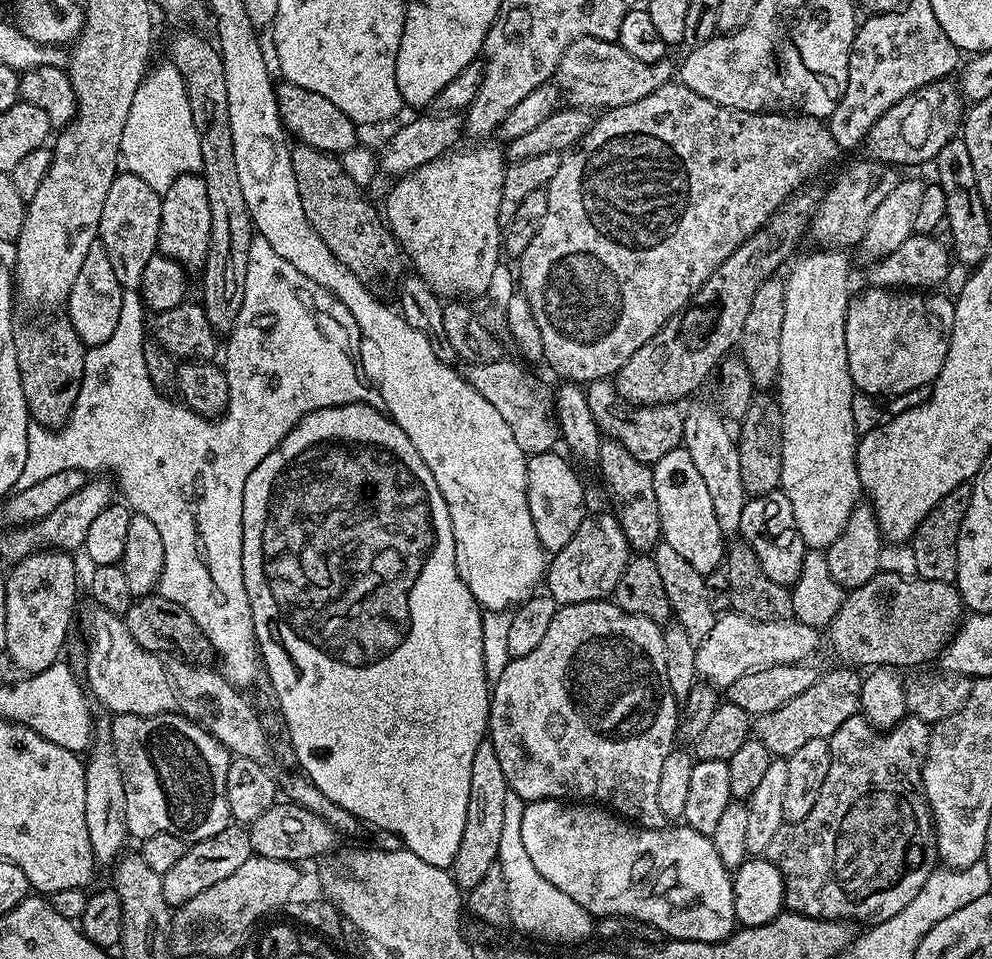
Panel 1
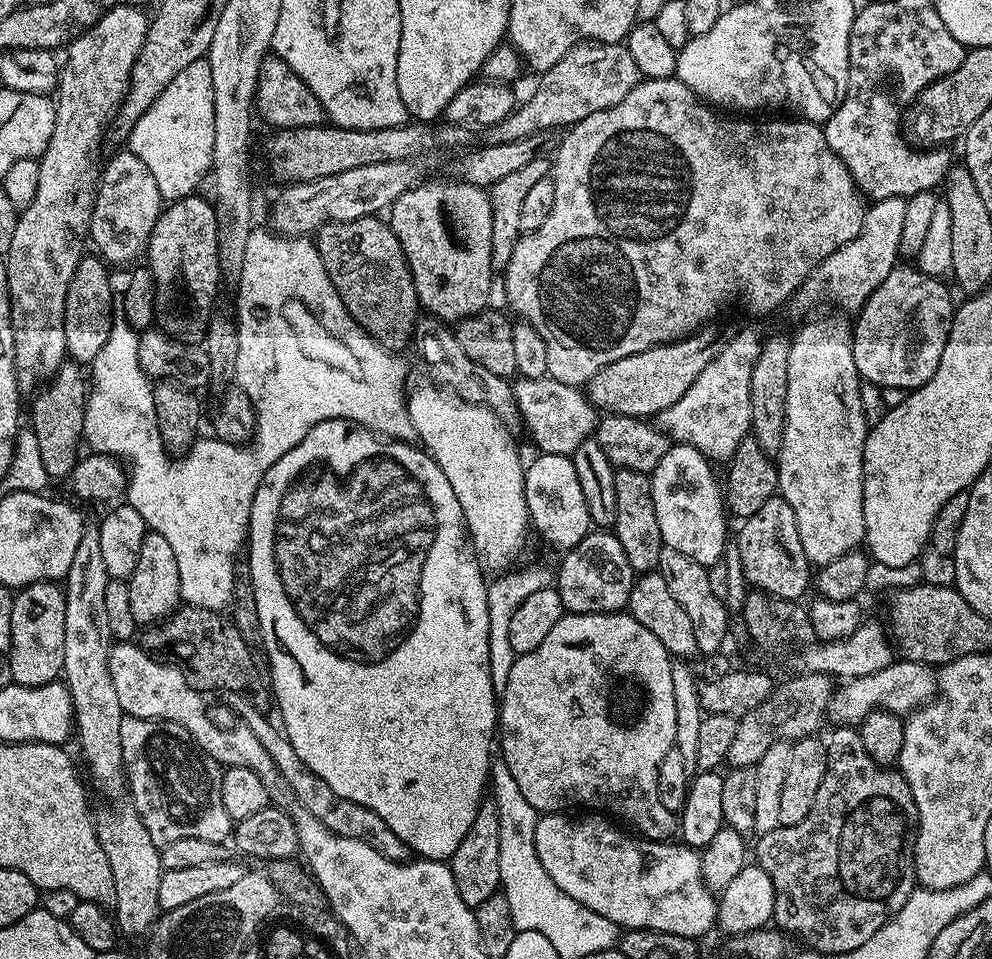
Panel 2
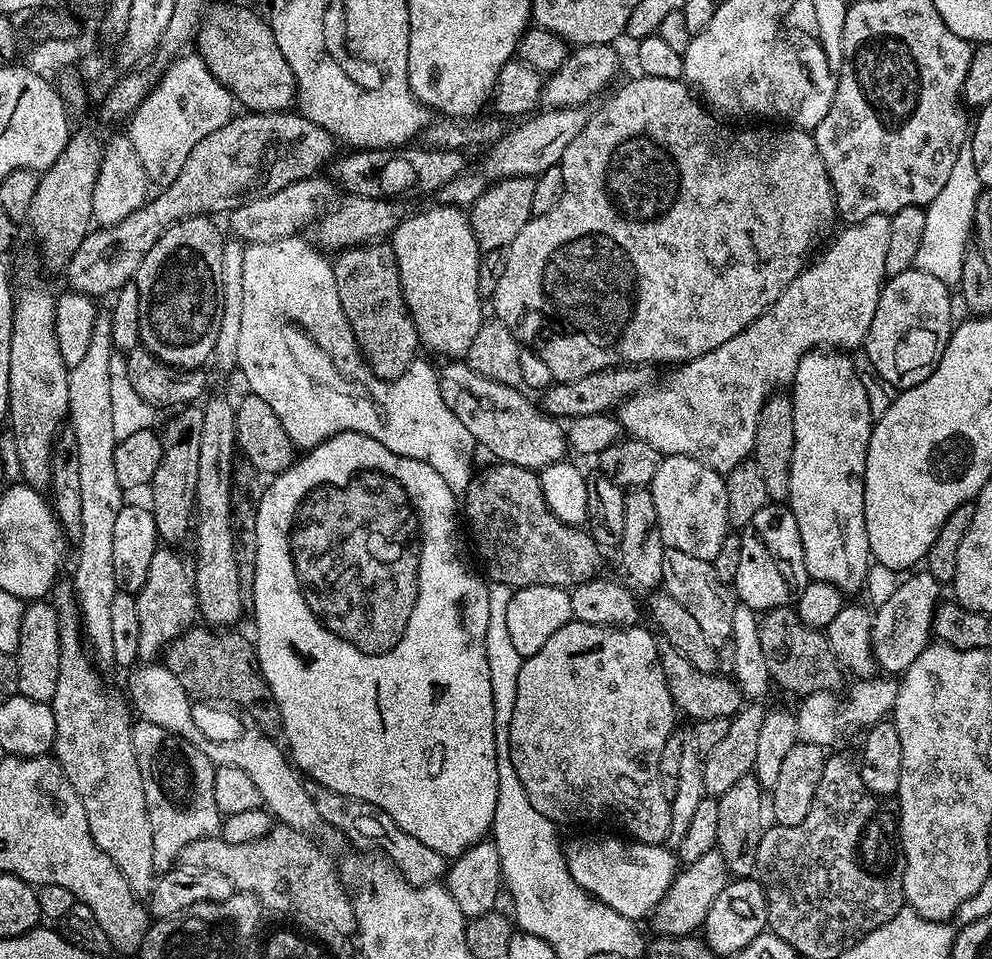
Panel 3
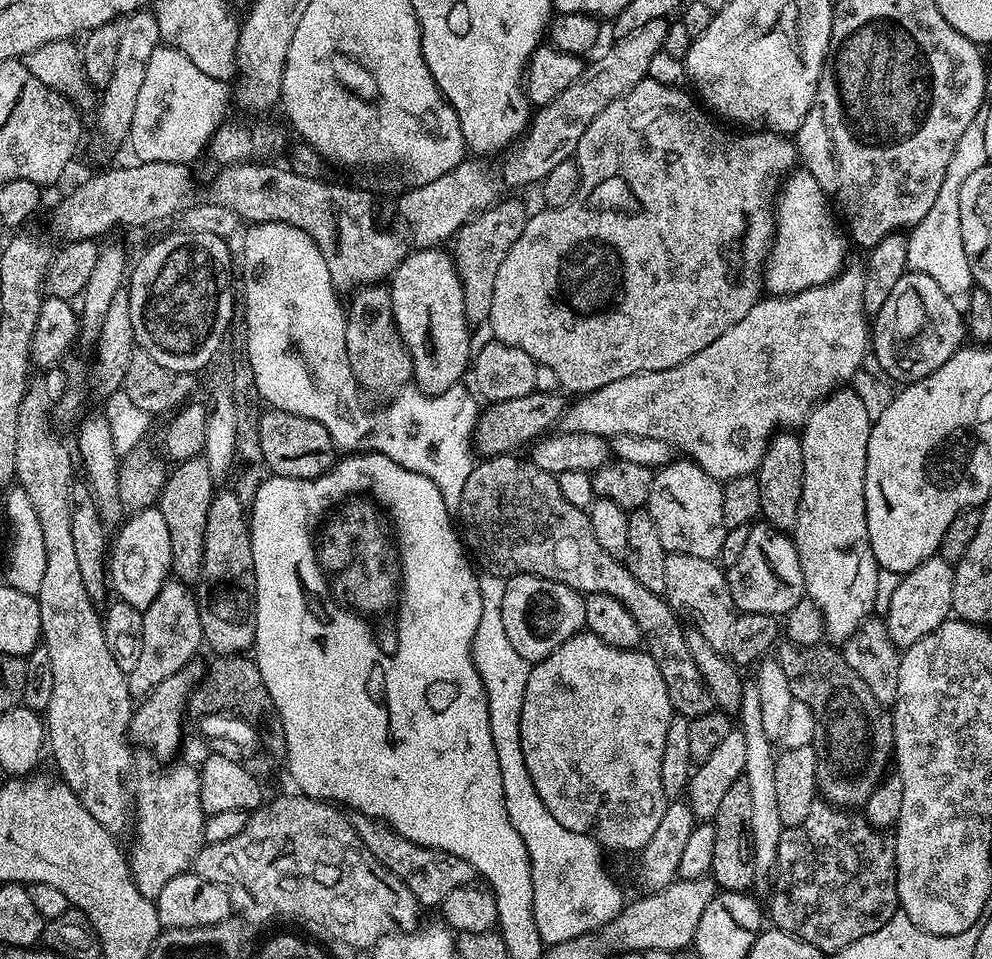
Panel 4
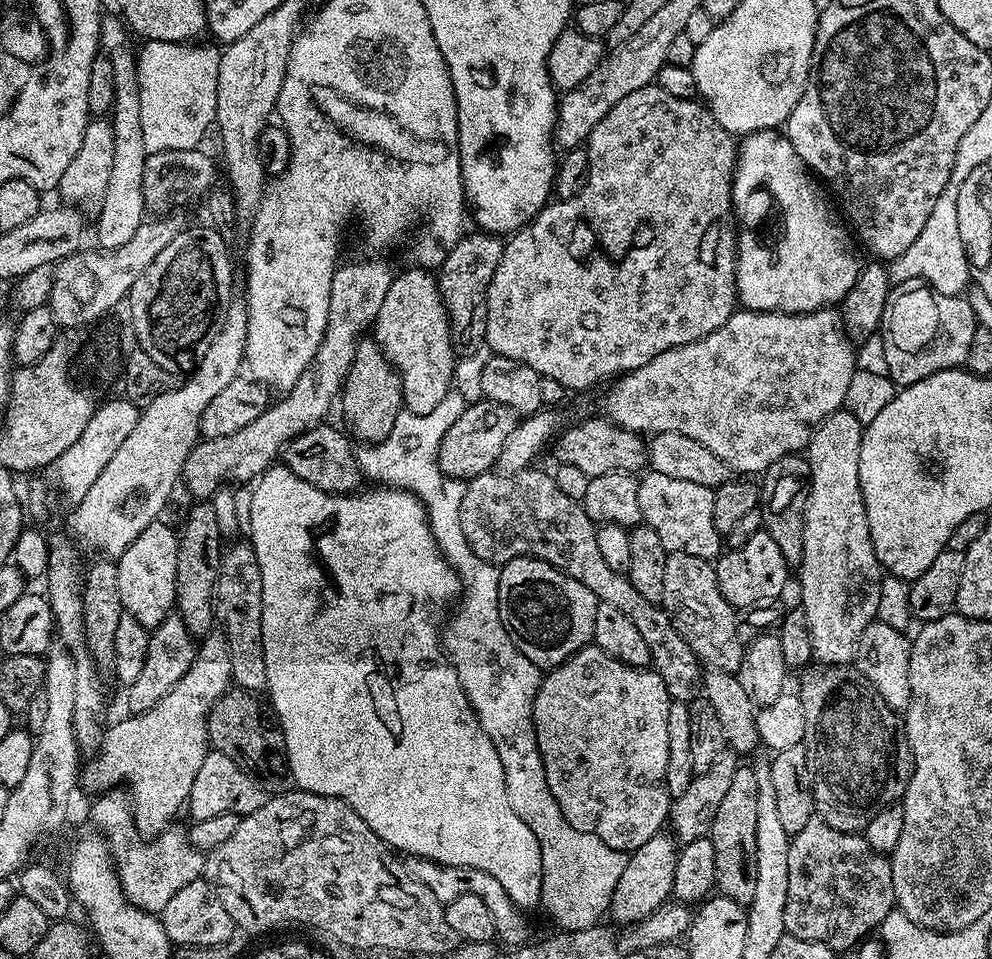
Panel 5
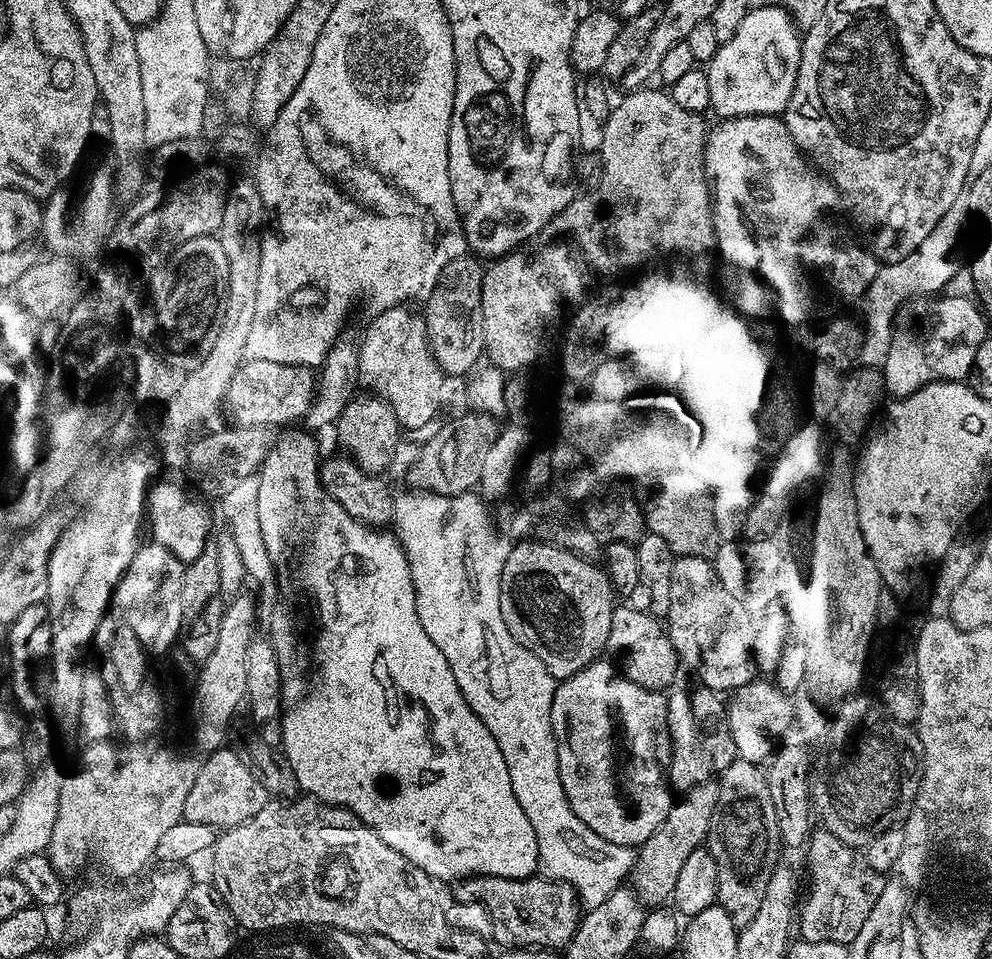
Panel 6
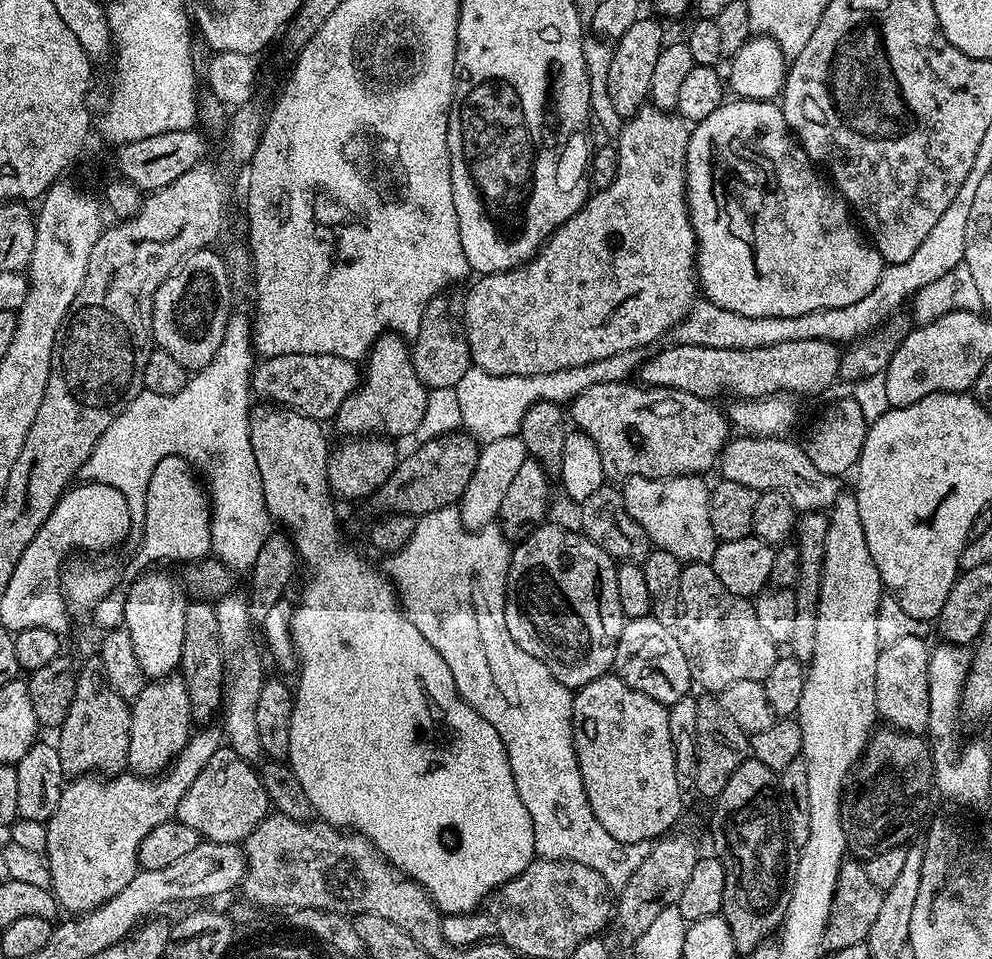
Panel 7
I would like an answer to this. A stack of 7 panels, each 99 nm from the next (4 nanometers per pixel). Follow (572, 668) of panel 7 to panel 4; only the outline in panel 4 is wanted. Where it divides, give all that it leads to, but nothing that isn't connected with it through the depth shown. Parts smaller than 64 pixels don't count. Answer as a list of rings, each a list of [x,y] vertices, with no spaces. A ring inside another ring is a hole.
[[[534,574],[509,576],[504,581],[506,594],[502,594],[502,626],[510,646],[529,662],[545,660],[562,642],[575,636],[586,625],[584,596],[562,582]]]

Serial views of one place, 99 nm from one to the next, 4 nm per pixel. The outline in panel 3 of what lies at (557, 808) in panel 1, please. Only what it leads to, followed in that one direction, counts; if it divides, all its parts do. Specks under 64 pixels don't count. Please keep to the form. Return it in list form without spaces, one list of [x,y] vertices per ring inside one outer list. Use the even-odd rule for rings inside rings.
[[[616,834],[608,835],[612,836],[605,840],[573,842],[568,866],[570,874],[582,890],[610,906],[610,910],[618,910],[627,920],[643,921],[643,916],[644,919],[651,917],[661,898],[672,889],[672,880],[678,871],[677,857],[668,846],[642,844]]]

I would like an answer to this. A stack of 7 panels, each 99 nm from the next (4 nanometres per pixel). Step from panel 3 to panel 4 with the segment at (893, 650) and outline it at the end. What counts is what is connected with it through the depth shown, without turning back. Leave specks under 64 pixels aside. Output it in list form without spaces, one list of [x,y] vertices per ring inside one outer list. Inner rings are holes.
[[[939,554],[922,562],[922,566],[901,575],[898,591],[894,593],[894,599],[890,601],[890,610],[886,613],[888,633],[897,648],[903,650],[914,646],[918,638],[926,638],[926,634],[938,630],[938,626],[942,626],[942,622],[953,615],[955,577],[954,564],[944,560]]]

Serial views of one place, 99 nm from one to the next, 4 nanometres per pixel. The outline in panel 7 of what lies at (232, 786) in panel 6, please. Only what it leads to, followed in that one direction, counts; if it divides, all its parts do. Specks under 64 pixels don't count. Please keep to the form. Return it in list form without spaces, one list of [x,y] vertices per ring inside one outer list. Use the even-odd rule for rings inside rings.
[[[222,746],[214,758],[202,766],[202,774],[190,782],[190,790],[182,794],[175,819],[198,830],[207,843],[240,844],[269,812],[268,795],[260,781],[259,771],[249,761],[243,760],[233,748]]]

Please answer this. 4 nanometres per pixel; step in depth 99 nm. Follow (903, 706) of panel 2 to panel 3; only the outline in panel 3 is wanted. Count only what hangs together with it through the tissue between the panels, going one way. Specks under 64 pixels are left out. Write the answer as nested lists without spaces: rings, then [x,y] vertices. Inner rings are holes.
[[[860,678],[856,685],[839,700],[836,692],[815,692],[803,697],[794,708],[796,734],[799,743],[817,744],[827,749],[844,731],[852,732],[855,728],[870,729],[881,723],[891,713],[896,701],[897,681],[892,678]]]

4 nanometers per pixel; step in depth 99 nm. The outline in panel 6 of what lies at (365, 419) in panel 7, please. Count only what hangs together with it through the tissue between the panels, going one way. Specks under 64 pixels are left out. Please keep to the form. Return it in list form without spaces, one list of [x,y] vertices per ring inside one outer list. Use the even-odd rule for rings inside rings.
[[[397,306],[386,308],[383,312],[375,313],[372,321],[364,328],[364,337],[359,337],[358,347],[358,377],[359,387],[367,390],[379,400],[385,400],[394,410],[394,418],[398,418],[401,429],[424,428],[440,412],[440,403],[444,400],[444,383],[446,377],[443,370],[434,362],[434,354],[426,338],[426,326],[423,315],[411,312],[411,307]]]

